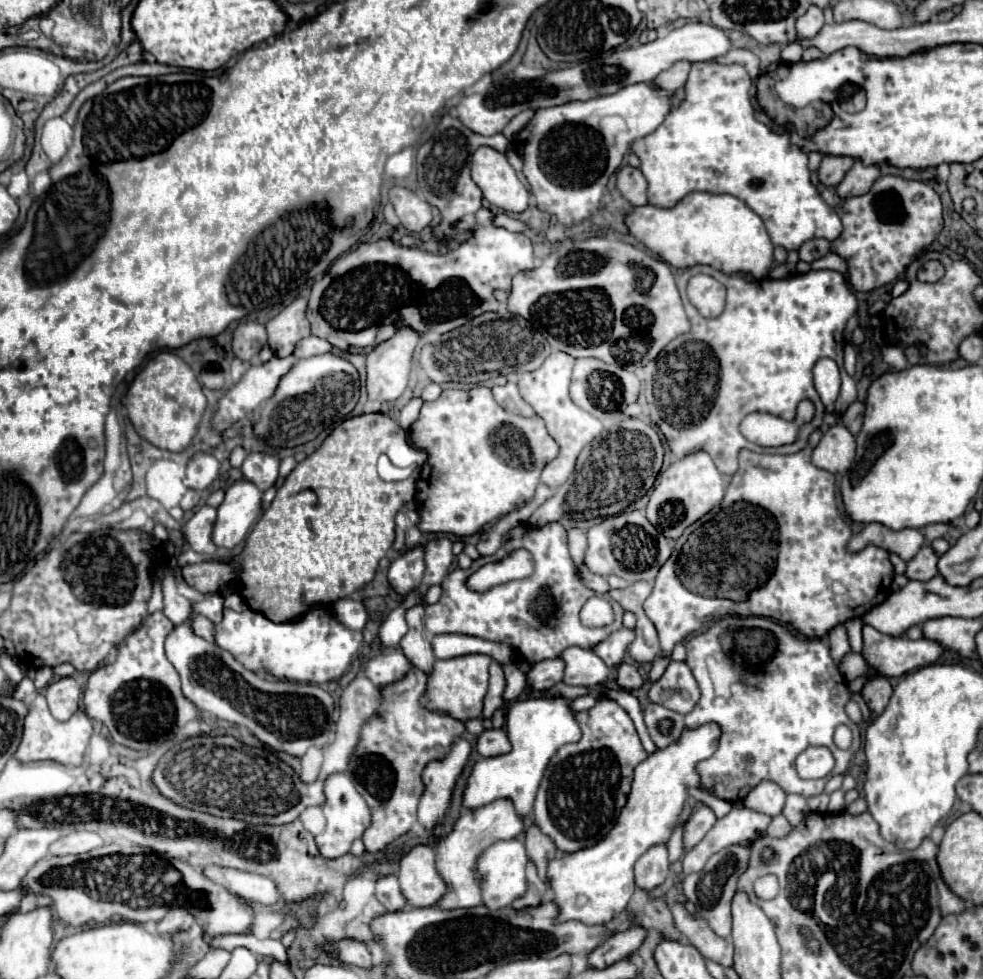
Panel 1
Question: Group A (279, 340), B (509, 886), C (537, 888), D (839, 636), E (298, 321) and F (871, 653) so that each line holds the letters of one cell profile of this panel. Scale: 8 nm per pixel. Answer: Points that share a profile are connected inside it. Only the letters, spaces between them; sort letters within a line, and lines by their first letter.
A E
B
C
D
F

